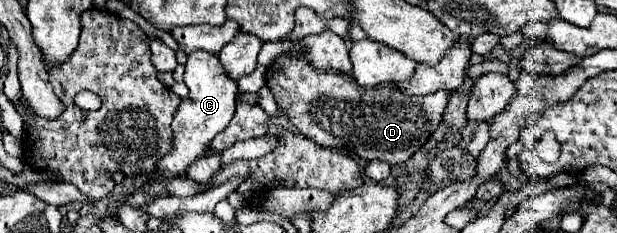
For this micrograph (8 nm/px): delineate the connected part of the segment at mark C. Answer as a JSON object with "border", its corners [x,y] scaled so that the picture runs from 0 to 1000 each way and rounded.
{"border":[[[314,219],[305,236],[301,305],[298,305],[298,356],[308,382],[305,425],[295,425],[282,519],[279,519],[279,562],[282,562],[282,622],[279,648],[256,700],[253,725],[253,768],[243,768],[230,820],[204,828],[204,854],[198,871],[227,897],[237,863],[246,863],[253,845],[272,845],[266,777],[276,760],[301,751],[301,717],[321,691],[337,657],[337,614],[366,554],[373,528],[379,468],[382,468],[382,408],[386,408],[386,356],[370,339],[370,313],[363,305],[363,279],[357,270],[353,236],[334,227],[334,219]]]}

